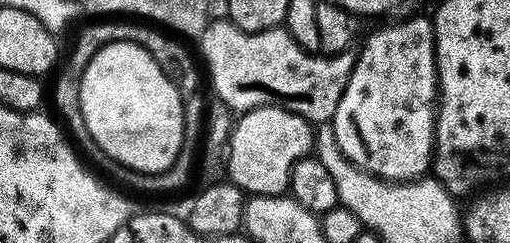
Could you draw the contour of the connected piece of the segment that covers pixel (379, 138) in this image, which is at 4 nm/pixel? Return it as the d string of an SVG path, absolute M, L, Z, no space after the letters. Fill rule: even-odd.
M428 17L409 18L398 26L385 26L377 30L365 42L361 51L356 51L353 71L347 80L347 88L339 100L339 108L335 108L331 119L331 125L335 132L335 140L343 152L343 156L354 162L360 170L366 170L377 178L383 178L387 182L411 182L420 179L430 173L433 164L433 129L437 123L437 61L435 60L435 40L433 39L433 24Z

